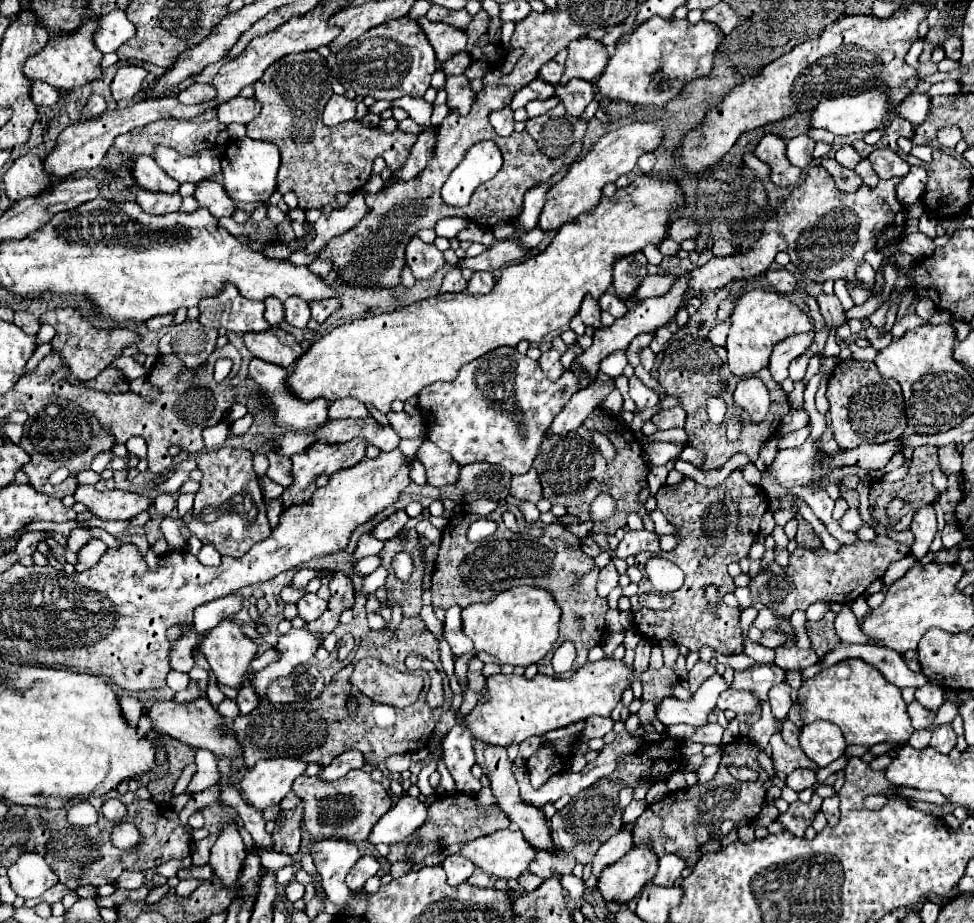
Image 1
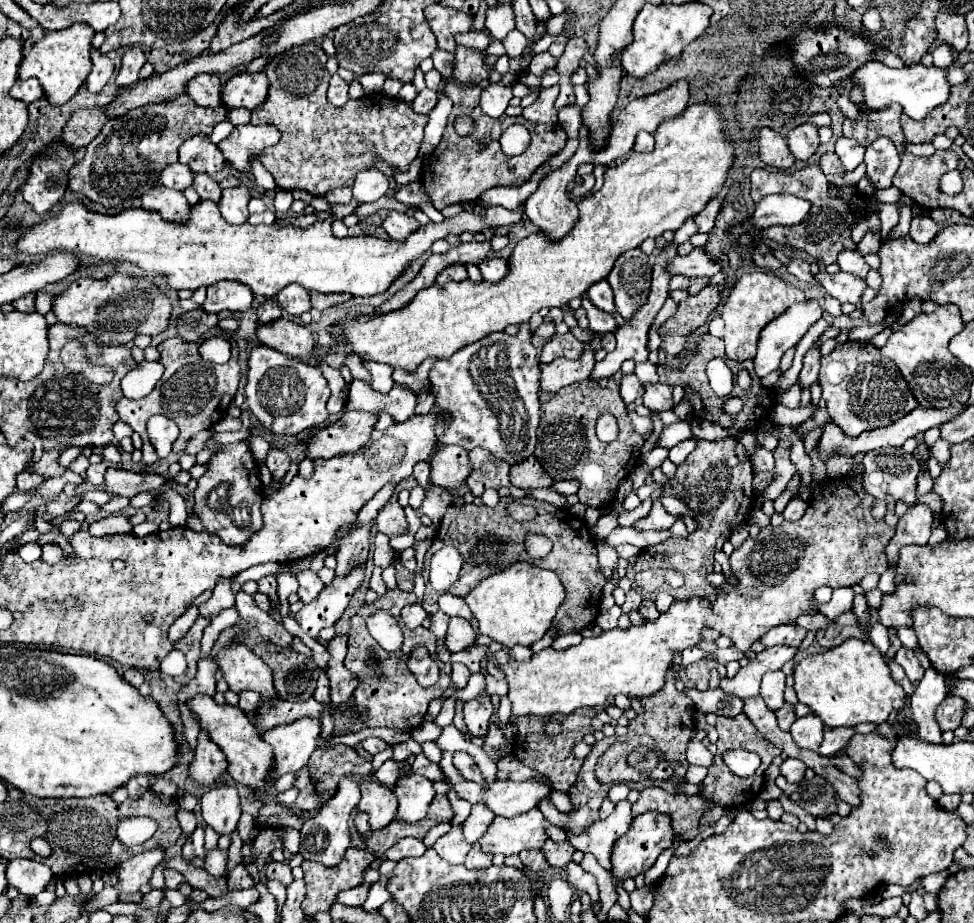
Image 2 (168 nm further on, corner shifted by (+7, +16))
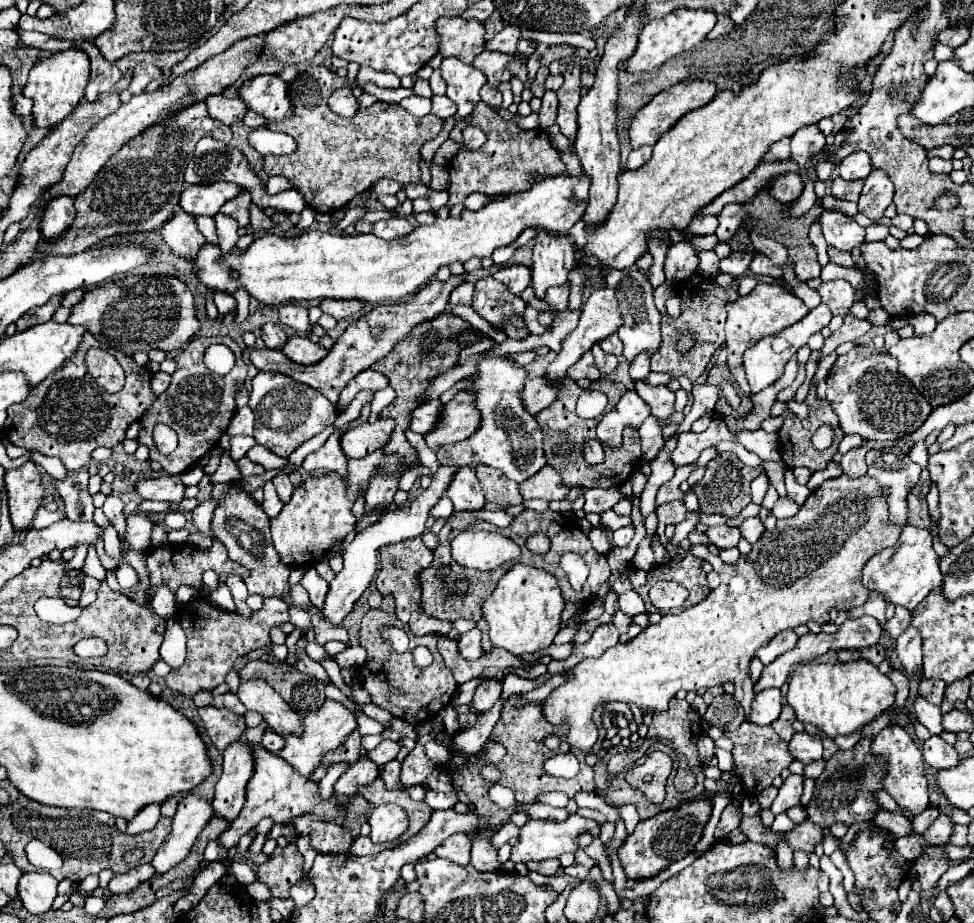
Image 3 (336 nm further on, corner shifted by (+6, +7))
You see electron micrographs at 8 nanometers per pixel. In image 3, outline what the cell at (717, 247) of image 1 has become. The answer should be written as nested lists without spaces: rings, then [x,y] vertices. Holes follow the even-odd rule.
[[[823,209],[817,221],[823,229],[827,245],[839,251],[851,251],[853,247],[859,247],[865,239],[865,229],[845,213]]]

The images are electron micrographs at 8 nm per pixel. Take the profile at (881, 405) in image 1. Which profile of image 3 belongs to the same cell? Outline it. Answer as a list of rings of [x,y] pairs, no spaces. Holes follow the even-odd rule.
[[[863,345],[837,357],[827,375],[827,401],[837,413],[843,433],[861,435],[867,441],[901,439],[921,427],[931,413],[931,405],[925,397],[897,371],[897,361],[887,353],[879,353]]]

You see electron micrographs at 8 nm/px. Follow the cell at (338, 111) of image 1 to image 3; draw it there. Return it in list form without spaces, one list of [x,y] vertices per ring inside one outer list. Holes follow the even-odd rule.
[[[341,87],[337,89],[331,97],[329,97],[329,107],[335,115],[341,115],[341,117],[353,117],[355,111],[357,111],[357,99],[351,91],[351,87]]]

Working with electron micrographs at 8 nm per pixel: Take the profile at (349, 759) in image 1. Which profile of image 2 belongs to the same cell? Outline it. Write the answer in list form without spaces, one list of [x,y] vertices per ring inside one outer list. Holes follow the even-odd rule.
[[[366,738],[366,740],[362,742],[362,746],[364,746],[366,752],[370,752],[370,754],[378,754],[378,752],[382,752],[388,744],[386,744],[384,740],[380,740],[380,738]]]

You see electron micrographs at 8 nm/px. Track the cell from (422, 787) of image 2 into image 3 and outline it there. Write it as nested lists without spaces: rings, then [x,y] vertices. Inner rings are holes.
[[[427,789],[425,803],[433,811],[437,811],[437,809],[453,809],[453,805],[457,803],[457,795],[455,793],[437,793],[433,789]]]

